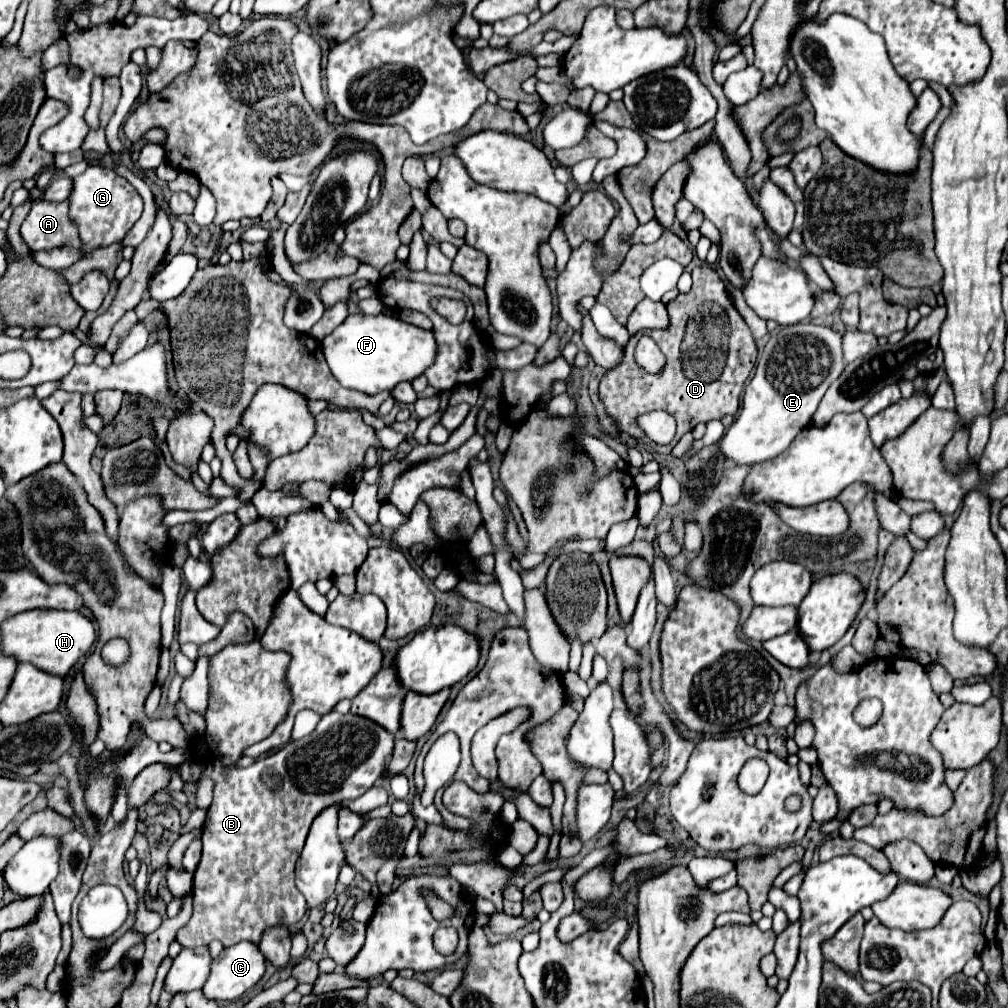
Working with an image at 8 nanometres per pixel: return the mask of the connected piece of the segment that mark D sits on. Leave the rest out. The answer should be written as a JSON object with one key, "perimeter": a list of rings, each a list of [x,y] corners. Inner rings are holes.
{"perimeter":[[[695,268],[691,292],[681,294],[677,300],[669,302],[667,310],[671,316],[671,326],[667,330],[641,330],[639,334],[631,336],[625,348],[623,362],[615,370],[605,372],[599,382],[599,398],[605,406],[605,412],[611,416],[615,428],[631,436],[633,440],[643,440],[643,432],[635,424],[637,414],[665,410],[675,416],[675,440],[669,446],[651,446],[659,454],[671,454],[675,442],[679,442],[679,438],[685,432],[691,432],[699,422],[709,422],[713,418],[723,418],[725,414],[735,414],[739,408],[741,392],[745,388],[745,380],[757,360],[757,344],[751,336],[751,330],[741,314],[735,310],[733,302],[727,296],[723,280],[713,268],[709,268],[709,274],[703,268]],[[679,326],[687,326],[687,334],[685,328],[681,328],[681,340]],[[641,336],[651,336],[667,358],[667,364],[659,374],[649,374],[635,362],[635,346]]]}

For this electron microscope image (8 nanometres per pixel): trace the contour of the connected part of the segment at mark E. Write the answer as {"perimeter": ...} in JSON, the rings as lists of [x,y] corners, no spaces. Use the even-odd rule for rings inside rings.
{"perimeter":[[[793,324],[771,336],[759,356],[755,376],[745,388],[743,410],[719,440],[719,452],[735,466],[753,466],[779,456],[809,426],[827,388],[839,378],[843,364],[841,334],[817,324]]]}

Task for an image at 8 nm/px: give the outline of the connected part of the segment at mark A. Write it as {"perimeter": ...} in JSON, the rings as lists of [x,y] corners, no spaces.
{"perimeter":[[[33,200],[31,210],[21,226],[25,244],[37,252],[53,246],[77,246],[77,226],[69,220],[69,202]]]}

